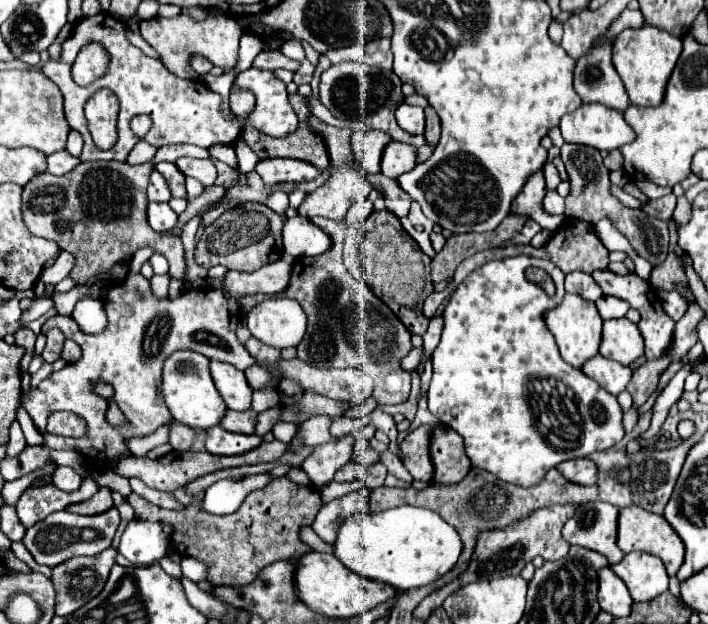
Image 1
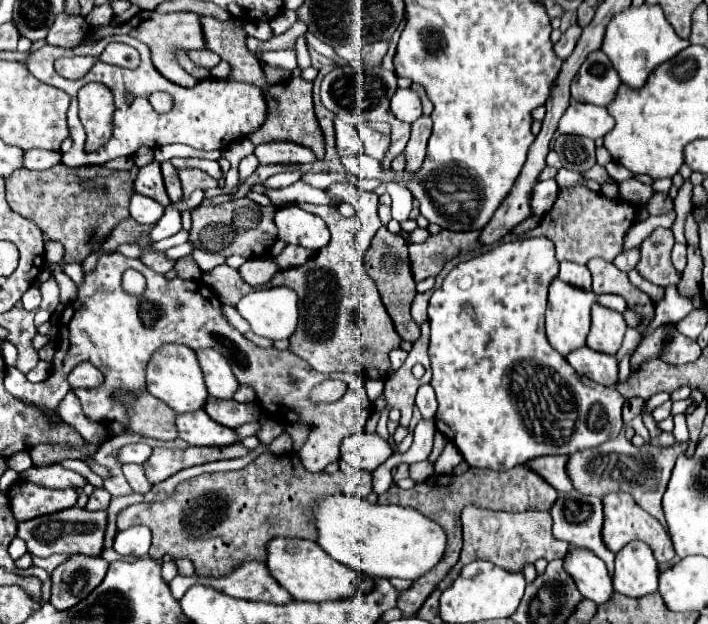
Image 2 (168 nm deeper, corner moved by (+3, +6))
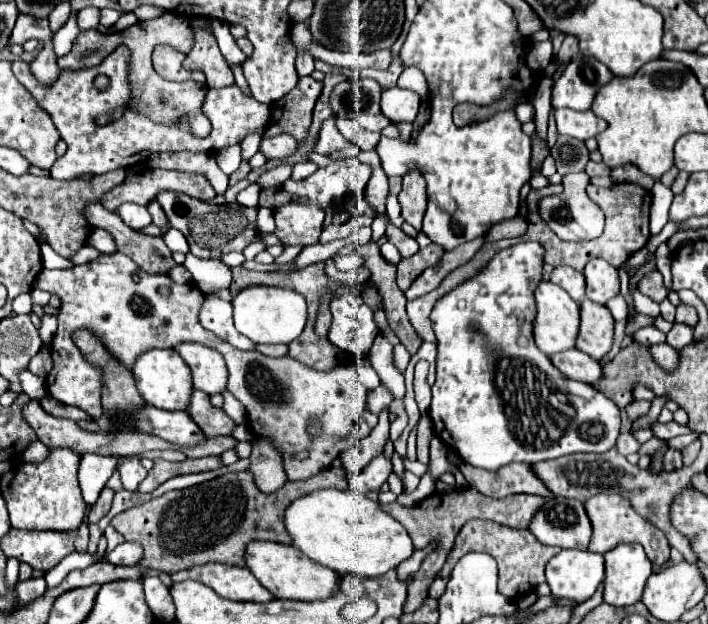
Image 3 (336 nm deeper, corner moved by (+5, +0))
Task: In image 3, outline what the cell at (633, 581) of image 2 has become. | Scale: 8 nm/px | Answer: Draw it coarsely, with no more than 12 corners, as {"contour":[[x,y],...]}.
{"contour":[[640,544],[604,554],[604,602],[642,598],[652,564]]}

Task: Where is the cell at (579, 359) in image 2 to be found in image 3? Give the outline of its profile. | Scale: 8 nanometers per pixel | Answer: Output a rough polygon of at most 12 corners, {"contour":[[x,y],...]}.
{"contour":[[578,348],[550,356],[562,374],[596,384],[602,364]]}

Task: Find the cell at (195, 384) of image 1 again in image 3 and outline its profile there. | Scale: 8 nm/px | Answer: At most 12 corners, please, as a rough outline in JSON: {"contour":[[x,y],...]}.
{"contour":[[148,350],[132,374],[160,410],[186,410],[192,374],[176,350]]}

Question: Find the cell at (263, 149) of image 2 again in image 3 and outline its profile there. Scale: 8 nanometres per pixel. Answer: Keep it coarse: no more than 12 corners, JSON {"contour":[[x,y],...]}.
{"contour":[[280,134],[264,138],[260,152],[268,160],[292,156],[298,142]]}

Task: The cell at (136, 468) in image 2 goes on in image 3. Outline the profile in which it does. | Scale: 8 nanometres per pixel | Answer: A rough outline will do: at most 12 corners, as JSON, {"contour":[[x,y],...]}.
{"contour":[[126,458],[120,466],[122,484],[138,490],[148,472],[138,458]]}

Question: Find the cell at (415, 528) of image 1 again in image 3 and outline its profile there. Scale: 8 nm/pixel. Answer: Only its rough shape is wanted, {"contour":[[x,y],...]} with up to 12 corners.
{"contour":[[352,490],[286,508],[298,550],[382,576],[414,554],[406,528]]}

